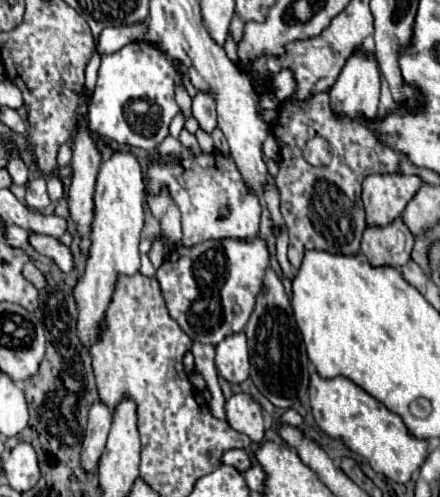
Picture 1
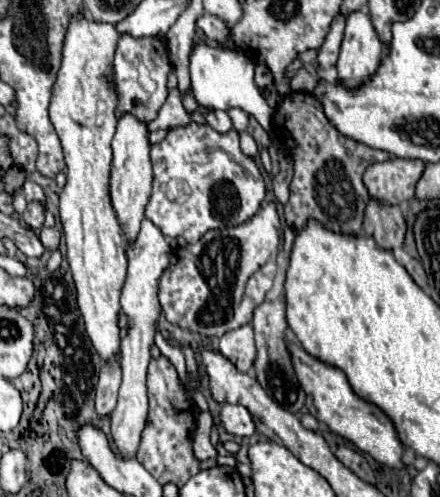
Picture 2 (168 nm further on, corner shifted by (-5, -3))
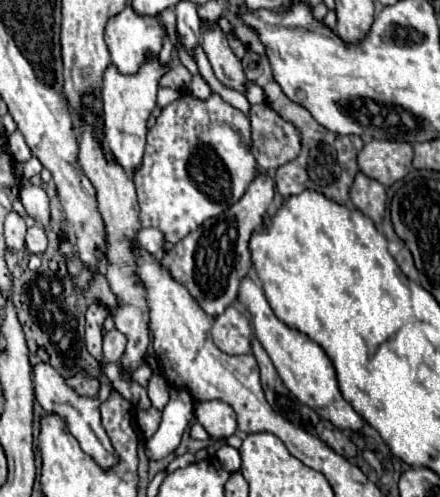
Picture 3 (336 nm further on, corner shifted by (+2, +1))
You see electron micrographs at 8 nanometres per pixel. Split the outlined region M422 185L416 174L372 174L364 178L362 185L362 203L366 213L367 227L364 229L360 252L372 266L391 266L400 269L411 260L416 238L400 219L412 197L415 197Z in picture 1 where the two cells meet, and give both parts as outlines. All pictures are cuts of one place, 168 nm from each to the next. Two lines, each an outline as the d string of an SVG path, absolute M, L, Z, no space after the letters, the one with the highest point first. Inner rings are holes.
M372 174L364 178L362 203L367 226L388 227L400 218L422 185L416 174Z
M400 218L388 227L367 226L362 235L360 252L372 266L400 269L411 260L416 238Z

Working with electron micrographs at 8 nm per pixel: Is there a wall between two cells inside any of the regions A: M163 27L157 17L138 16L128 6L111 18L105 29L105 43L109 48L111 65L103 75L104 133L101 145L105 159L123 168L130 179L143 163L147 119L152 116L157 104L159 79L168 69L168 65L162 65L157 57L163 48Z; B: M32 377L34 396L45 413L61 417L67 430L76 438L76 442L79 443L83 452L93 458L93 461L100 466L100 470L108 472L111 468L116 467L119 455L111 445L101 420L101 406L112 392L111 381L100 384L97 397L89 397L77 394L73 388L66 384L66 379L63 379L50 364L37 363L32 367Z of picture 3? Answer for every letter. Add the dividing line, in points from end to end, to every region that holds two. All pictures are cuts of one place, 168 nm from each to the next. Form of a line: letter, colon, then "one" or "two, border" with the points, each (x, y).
A: two, border (156, 57), (150, 58), (135, 74), (121, 73), (111, 62)
B: one

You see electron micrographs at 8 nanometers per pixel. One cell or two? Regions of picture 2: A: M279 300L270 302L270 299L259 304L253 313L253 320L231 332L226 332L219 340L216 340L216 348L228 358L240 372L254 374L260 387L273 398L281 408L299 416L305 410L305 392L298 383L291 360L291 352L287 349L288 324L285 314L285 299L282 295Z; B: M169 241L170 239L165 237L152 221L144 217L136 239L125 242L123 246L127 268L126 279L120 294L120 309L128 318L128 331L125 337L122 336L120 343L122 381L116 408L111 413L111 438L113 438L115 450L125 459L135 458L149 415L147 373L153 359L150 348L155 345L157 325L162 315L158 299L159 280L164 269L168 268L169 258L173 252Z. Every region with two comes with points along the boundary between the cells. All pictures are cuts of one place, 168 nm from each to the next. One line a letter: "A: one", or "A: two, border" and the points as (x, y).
A: two, border (251, 323), (255, 346), (253, 371)
B: one

